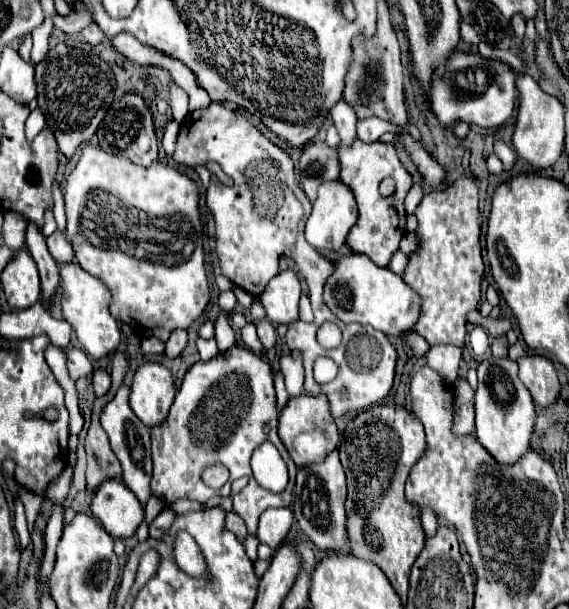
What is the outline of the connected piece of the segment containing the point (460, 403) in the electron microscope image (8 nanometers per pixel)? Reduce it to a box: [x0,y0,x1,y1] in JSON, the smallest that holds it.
[453,379,475,435]

